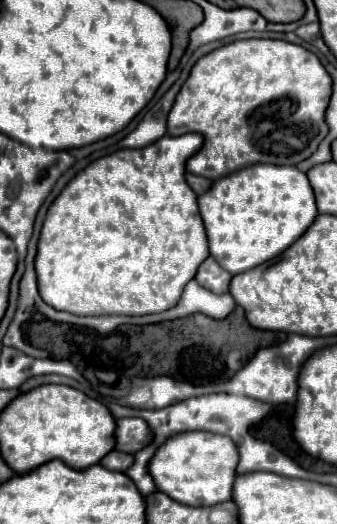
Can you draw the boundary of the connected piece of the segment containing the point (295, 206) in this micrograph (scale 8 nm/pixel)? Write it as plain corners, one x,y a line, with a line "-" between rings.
264,163
240,169
236,173
230,173
226,177
214,181
212,189
198,197
198,207
200,207
200,215
204,219
204,227
208,233
210,255
220,263
220,267
230,271
232,275
250,271
250,269
282,255
282,251
288,249
294,241
298,241
304,235
304,231
318,217
314,191
310,187
306,173
298,171
296,167
264,165

